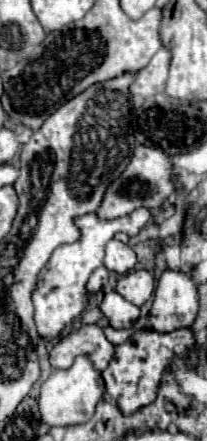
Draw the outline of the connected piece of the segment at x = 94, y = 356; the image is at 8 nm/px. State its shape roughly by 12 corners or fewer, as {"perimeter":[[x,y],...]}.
{"perimeter":[[97,324],[63,336],[49,352],[53,368],[81,354],[105,370],[115,348]]}

